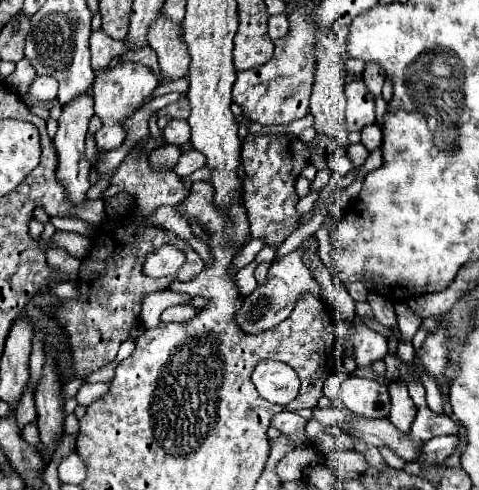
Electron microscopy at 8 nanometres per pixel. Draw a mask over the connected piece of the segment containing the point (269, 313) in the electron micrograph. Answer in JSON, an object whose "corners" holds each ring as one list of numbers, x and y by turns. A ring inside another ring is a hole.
{"corners":[[293,251,287,257,279,259,277,263,271,265,269,269,269,279,265,285,259,285,249,297,243,299,241,309,235,315,235,323,241,331,249,333,249,335,257,335,263,333,275,325,279,325,281,321,285,321,293,307,295,301,303,295,303,293,313,293,319,297,319,285,317,281,311,277,311,271,307,269,307,265,301,259,301,251]]}

